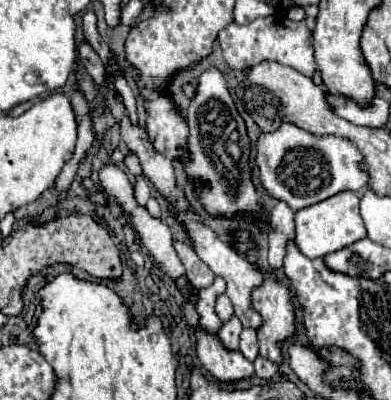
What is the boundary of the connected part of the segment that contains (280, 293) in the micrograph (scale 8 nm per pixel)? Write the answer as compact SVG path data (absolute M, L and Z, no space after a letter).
M265 274L263 284L253 290L253 306L263 316L263 326L257 330L259 354L281 364L281 340L295 332L289 288L273 274Z

